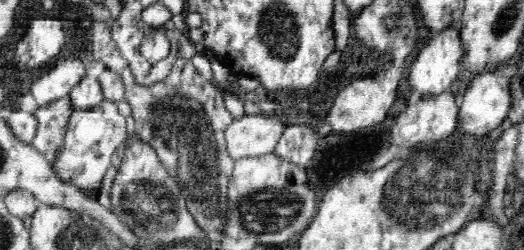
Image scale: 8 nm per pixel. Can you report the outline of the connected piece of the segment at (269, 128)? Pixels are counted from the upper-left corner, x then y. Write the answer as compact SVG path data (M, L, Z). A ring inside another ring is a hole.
M248 114L235 118L224 133L230 157L236 161L273 153L285 126L279 118Z

